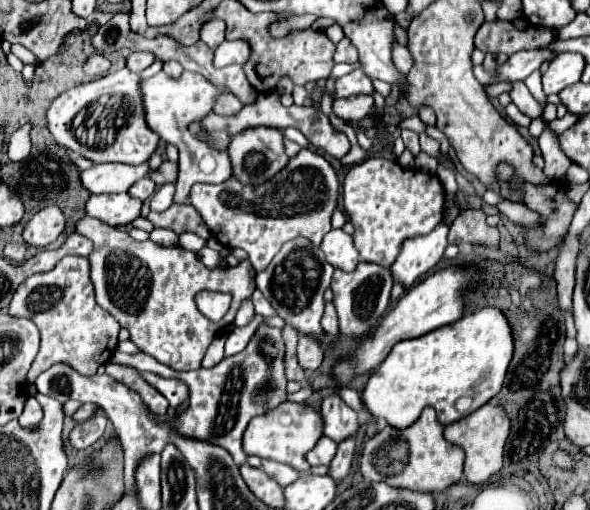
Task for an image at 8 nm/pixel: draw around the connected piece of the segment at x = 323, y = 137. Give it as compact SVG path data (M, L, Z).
M266 91L266 93L260 93L256 103L254 105L244 105L242 111L238 115L232 115L232 117L220 117L216 113L210 113L204 121L202 121L204 127L210 129L210 125L218 125L218 129L226 129L230 133L238 133L242 131L244 127L254 127L254 125L276 125L280 129L286 129L286 127L294 127L299 129L310 143L326 153L330 153L332 157L336 159L342 159L348 151L350 151L350 141L348 137L342 133L342 131L336 131L332 126L329 118L320 110L314 108L306 108L298 105L292 105L290 107L284 107L280 103L280 93L278 91Z

